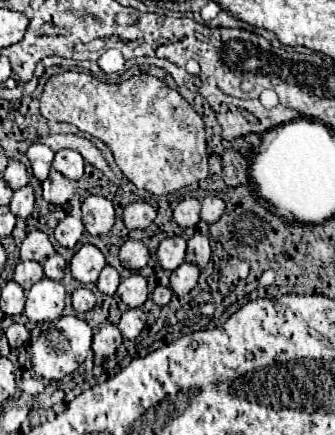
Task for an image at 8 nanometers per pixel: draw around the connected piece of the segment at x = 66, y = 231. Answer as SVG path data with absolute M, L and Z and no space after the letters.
M69 215L69 217L65 217L65 219L55 227L53 233L55 233L55 239L59 241L59 245L73 249L73 247L77 245L77 241L81 239L83 231L85 231L83 221L81 221L79 217Z

